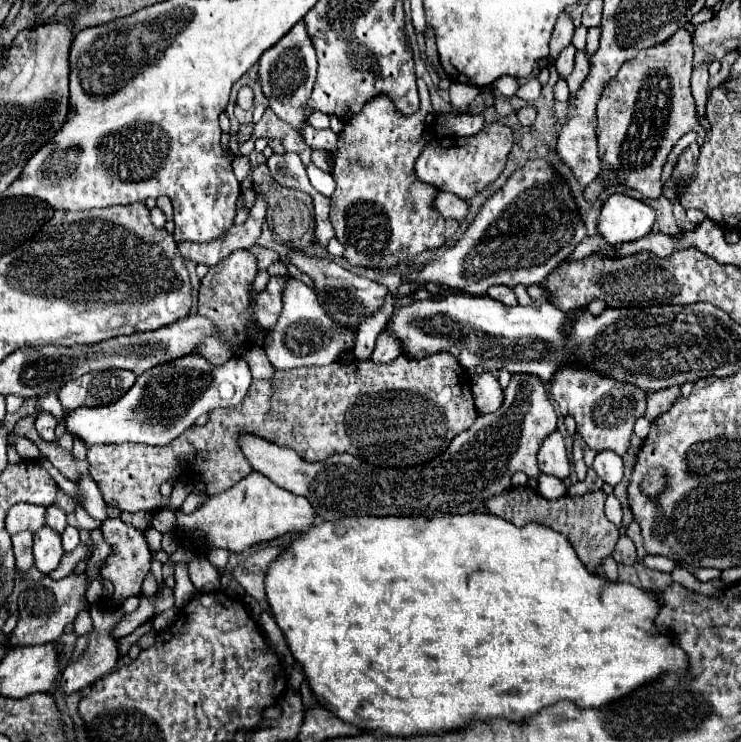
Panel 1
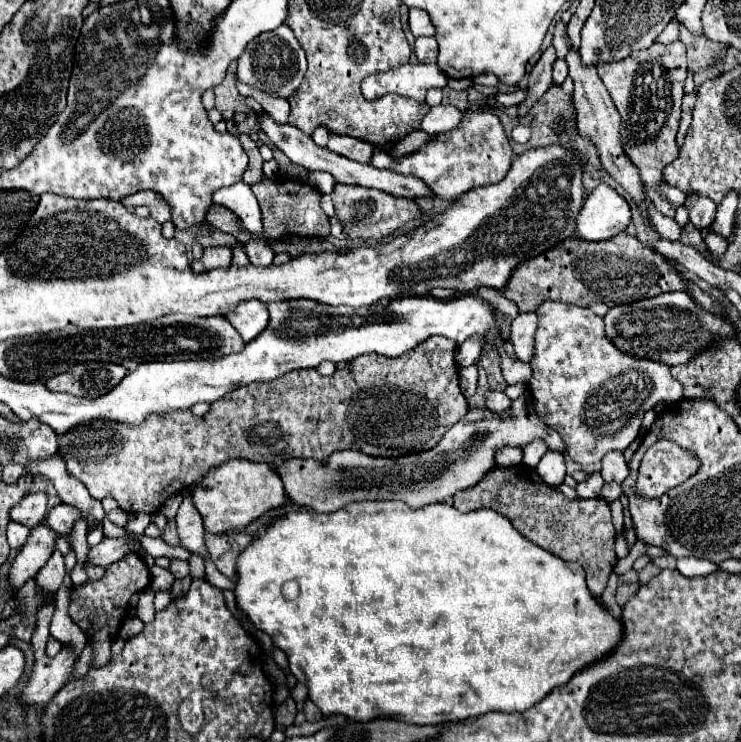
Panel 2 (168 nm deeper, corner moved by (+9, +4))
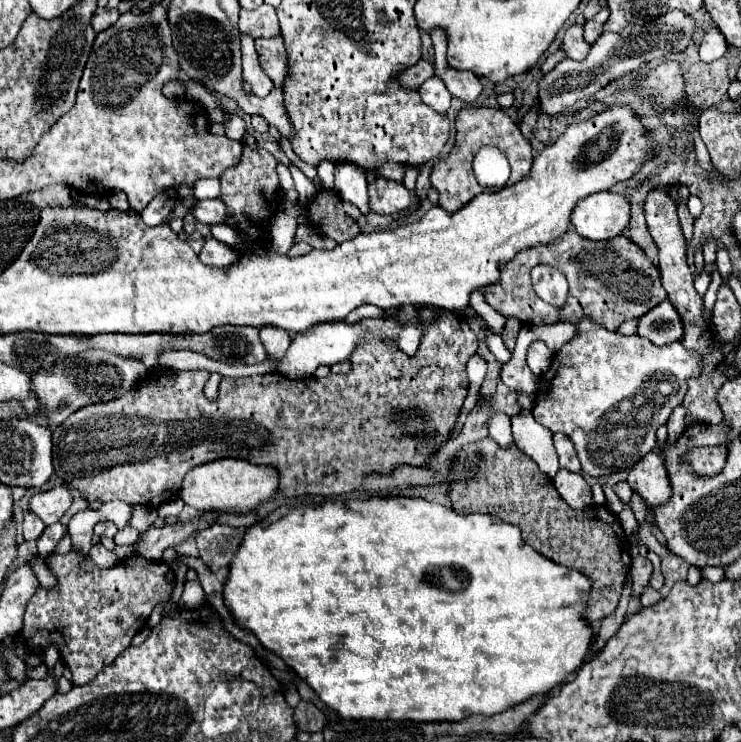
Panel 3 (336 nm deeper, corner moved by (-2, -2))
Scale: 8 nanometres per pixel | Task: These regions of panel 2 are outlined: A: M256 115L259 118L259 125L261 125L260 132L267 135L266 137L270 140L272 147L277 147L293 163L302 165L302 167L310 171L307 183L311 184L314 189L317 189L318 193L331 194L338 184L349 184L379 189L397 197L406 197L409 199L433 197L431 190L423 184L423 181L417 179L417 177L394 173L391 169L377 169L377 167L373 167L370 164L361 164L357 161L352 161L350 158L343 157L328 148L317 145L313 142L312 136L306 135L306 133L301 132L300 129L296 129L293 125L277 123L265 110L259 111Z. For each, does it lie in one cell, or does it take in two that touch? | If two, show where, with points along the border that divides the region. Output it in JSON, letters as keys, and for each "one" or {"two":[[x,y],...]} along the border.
{"A":{"two":[[310,171],[324,169],[338,183]]}}

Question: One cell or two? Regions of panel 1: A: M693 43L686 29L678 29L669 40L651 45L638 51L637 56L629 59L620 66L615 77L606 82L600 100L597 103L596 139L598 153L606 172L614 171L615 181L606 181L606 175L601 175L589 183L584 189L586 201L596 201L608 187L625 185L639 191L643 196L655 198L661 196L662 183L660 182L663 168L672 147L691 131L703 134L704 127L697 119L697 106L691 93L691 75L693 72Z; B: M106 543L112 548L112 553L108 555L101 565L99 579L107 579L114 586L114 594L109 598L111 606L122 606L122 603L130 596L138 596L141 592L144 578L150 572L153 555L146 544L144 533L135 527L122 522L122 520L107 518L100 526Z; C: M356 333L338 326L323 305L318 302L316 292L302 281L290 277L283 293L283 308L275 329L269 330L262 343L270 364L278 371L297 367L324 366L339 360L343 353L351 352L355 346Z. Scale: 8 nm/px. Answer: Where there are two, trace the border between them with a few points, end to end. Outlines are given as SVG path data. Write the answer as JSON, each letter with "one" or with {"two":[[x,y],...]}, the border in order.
{"A":"one","B":"one","C":"one"}

